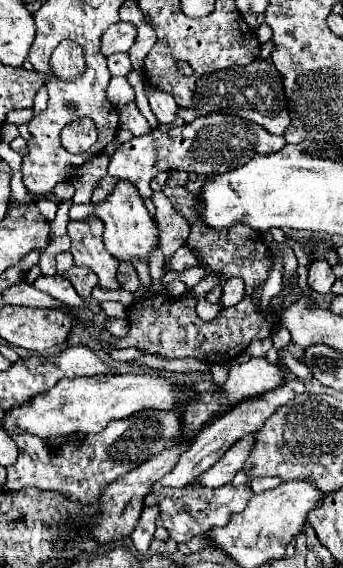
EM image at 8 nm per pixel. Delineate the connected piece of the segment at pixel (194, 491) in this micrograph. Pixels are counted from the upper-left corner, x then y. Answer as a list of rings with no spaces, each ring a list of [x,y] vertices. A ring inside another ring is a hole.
[[[194,482],[182,490],[176,490],[176,488],[152,490],[146,496],[146,506],[160,508],[158,526],[166,528],[174,542],[188,542],[190,538],[194,538],[198,534],[206,534],[214,526],[226,526],[230,516],[236,512],[242,512],[252,496],[253,491],[248,485],[226,484],[220,488],[202,488],[202,486],[198,486],[198,482]]]

